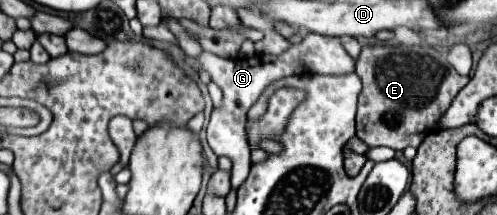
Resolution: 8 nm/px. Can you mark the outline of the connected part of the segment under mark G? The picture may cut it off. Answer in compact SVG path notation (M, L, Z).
M308 34L300 44L290 46L280 56L256 54L250 58L220 58L212 52L202 52L200 58L188 58L188 66L194 72L208 72L210 80L216 82L224 94L222 106L212 110L208 122L208 144L216 156L232 160L232 188L238 190L250 172L250 144L248 144L248 122L246 112L258 100L262 90L278 78L294 74L348 74L354 70L354 60L344 50L340 38L328 38L320 34Z

